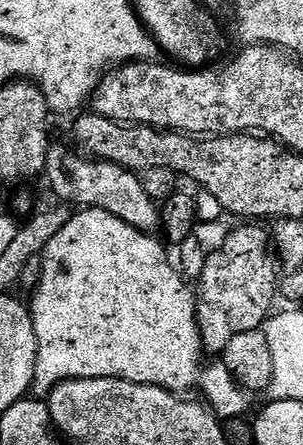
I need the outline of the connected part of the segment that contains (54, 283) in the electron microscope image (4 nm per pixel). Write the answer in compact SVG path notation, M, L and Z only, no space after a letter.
M80 209L78 212L72 213L69 224L65 224L65 228L61 228L61 232L57 232L57 236L53 236L53 240L49 240L49 244L43 249L41 255L43 271L41 272L39 286L29 298L33 332L37 336L37 360L35 361L35 380L33 383L34 393L39 393L36 394L39 396L50 395L51 389L63 382L68 382L70 378L116 378L117 380L132 382L133 384L159 386L163 390L172 392L183 392L179 390L191 390L194 386L199 386L200 392L207 397L205 399L206 405L216 418L220 420L243 418L246 415L247 406L243 403L245 394L239 383L232 378L231 373L221 364L203 366L205 351L203 349L203 341L199 335L199 326L195 323L196 295L193 293L192 287L191 290L187 287L190 285L185 281L183 275L169 261L169 254L163 251L164 243L158 237L156 238L148 233L135 230L123 220L118 219L117 216L110 215L107 211Z

